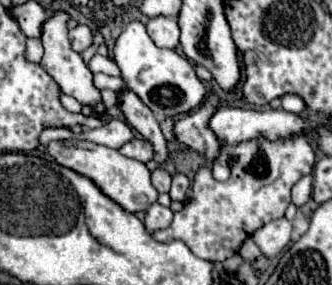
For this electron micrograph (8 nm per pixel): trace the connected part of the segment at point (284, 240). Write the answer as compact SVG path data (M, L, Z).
M278 218L256 230L252 234L252 240L268 258L274 258L288 246L290 234L292 234L292 224L286 218Z

